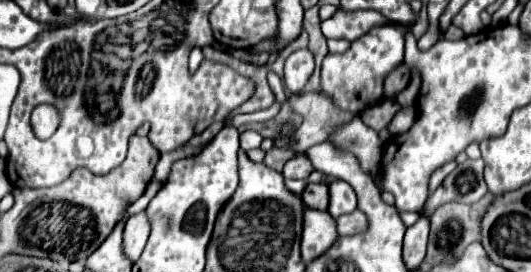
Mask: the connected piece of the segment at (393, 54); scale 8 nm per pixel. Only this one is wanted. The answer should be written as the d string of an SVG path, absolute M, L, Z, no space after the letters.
M397 22L377 26L369 30L365 36L357 38L345 54L325 56L321 65L321 92L333 102L333 106L359 116L365 108L385 100L383 82L389 72L393 72L397 66L403 64L405 36L407 36L405 32L411 32L411 26Z

